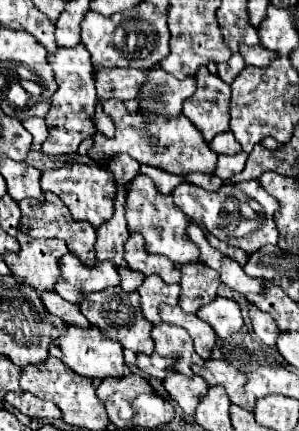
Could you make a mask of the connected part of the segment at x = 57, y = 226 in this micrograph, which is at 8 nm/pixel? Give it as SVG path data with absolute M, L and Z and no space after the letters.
M45 194L45 200L21 200L19 202L21 208L21 220L19 220L19 230L23 234L29 234L33 238L61 238L67 242L69 252L73 252L85 266L95 266L97 258L95 258L95 228L91 224L85 222L75 222L69 216L69 208L65 208L65 204L61 204L61 200L53 194Z

